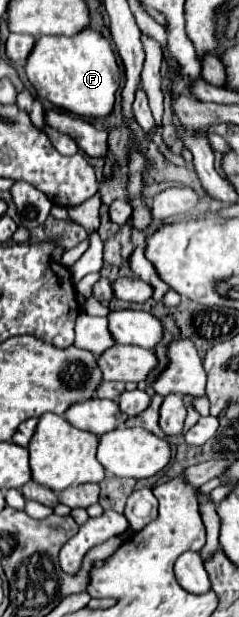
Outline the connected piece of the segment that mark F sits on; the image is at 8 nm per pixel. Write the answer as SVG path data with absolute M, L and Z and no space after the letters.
M92 27L74 37L38 39L26 61L26 75L40 99L78 117L100 119L110 115L120 87L120 69L110 41Z

